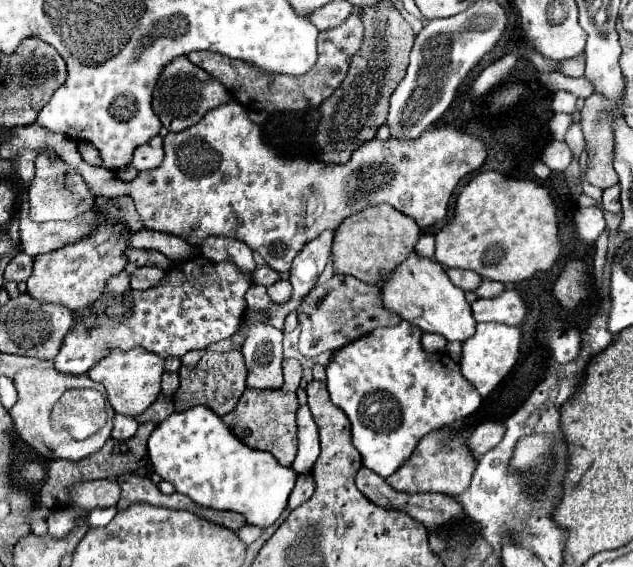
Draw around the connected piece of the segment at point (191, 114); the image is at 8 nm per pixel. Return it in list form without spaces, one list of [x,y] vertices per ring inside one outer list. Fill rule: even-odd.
[[[181,56],[163,70],[153,92],[153,110],[169,132],[181,132],[197,124],[209,110],[221,106],[223,102],[229,102],[229,98],[231,98],[229,92],[219,80],[203,72],[199,66],[191,64],[187,56]]]

